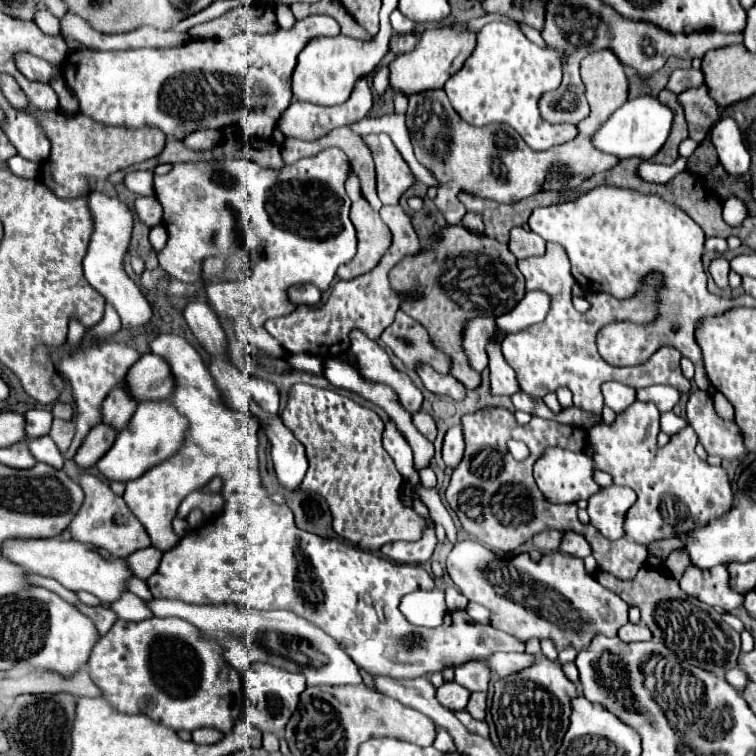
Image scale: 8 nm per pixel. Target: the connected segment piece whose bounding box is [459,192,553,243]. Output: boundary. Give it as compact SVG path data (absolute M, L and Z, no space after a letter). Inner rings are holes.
M463 192L459 200L467 208L467 212L481 214L487 236L501 243L508 243L510 230L514 226L527 224L531 212L537 206L553 204L553 192L539 192L535 196L519 200L517 204L497 204L493 200L479 200L477 196L469 196L467 192Z

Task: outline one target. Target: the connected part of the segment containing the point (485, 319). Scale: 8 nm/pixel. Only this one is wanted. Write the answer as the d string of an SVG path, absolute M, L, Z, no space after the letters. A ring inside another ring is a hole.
M477 316L473 320L465 320L465 330L461 332L461 346L469 359L471 367L481 373L489 363L485 344L489 338L496 338L500 344L506 334L498 331L493 316Z

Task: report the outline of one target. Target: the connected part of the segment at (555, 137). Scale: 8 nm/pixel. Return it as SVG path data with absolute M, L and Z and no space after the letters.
M489 22L481 28L477 48L467 58L465 66L447 80L445 92L465 122L473 126L485 126L493 122L509 124L533 150L547 150L573 140L579 132L573 124L545 122L537 108L541 94L555 90L561 84L563 64L565 54L557 52L549 44L545 48L533 44L515 24Z

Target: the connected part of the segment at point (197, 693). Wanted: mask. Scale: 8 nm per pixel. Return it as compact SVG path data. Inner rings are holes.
M149 618L143 622L117 620L117 624L97 640L87 664L93 682L103 690L103 698L119 712L147 714L173 730L191 732L203 726L213 726L223 734L227 734L241 716L239 708L243 708L241 702L245 702L245 696L239 672L225 664L217 644L203 640L199 630L181 618Z

